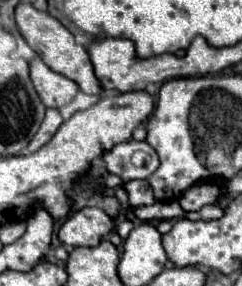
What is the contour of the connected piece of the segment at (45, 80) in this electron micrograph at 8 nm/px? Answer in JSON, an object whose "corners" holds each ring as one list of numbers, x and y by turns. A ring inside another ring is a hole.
{"corners":[[41,58,31,60,31,80,47,108,61,108,79,92,79,86,73,80,53,72]]}

